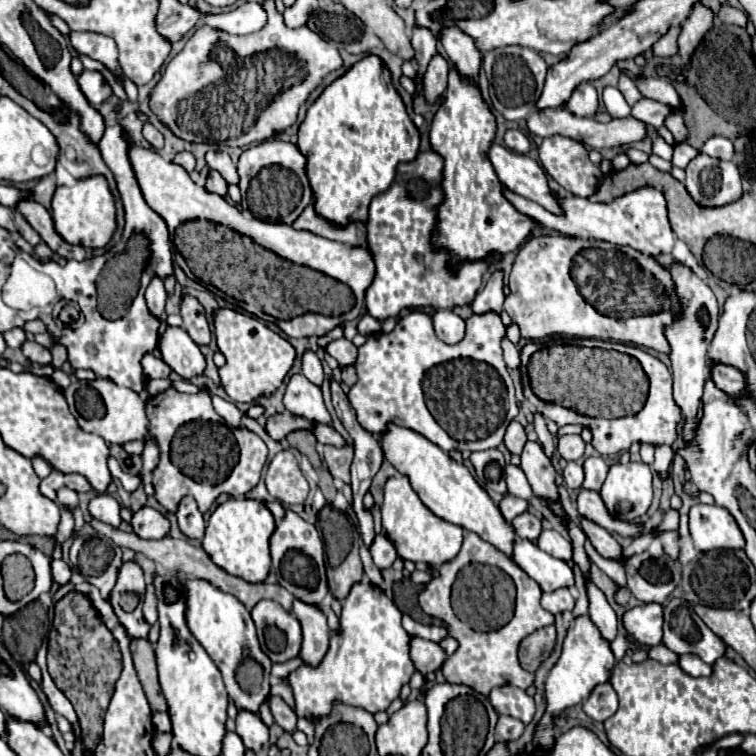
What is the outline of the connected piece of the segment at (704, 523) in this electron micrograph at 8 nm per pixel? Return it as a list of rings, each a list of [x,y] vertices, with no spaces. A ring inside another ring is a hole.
[[[695,504],[689,512],[691,538],[697,550],[739,550],[745,538],[735,518],[721,506]]]

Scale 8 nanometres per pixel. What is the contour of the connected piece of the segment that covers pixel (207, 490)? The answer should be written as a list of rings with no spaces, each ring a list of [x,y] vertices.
[[[171,386],[165,392],[151,396],[147,400],[145,412],[149,418],[149,434],[155,438],[161,450],[159,464],[153,470],[155,498],[161,506],[167,508],[167,512],[173,514],[181,498],[187,494],[197,500],[201,512],[207,512],[221,492],[233,498],[243,498],[251,488],[257,486],[261,470],[267,462],[267,446],[255,432],[247,430],[245,426],[231,428],[223,418],[219,418],[211,406],[209,388],[201,388],[197,394],[183,394]]]

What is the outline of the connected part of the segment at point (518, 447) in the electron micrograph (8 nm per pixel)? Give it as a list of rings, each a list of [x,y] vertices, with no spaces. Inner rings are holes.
[[[513,420],[513,422],[507,426],[507,432],[505,432],[505,446],[509,448],[511,454],[521,454],[525,442],[527,442],[527,432],[525,432],[525,428],[523,428],[517,420]]]

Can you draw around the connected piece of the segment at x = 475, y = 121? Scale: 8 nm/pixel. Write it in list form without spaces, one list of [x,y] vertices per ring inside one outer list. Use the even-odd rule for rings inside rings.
[[[451,68],[443,102],[431,124],[431,146],[445,160],[445,202],[439,206],[439,224],[433,244],[445,246],[455,260],[481,260],[491,252],[513,252],[533,230],[541,228],[533,218],[517,212],[515,206],[503,196],[503,184],[487,158],[495,130],[495,116],[483,100],[479,86],[461,78],[461,74]]]

